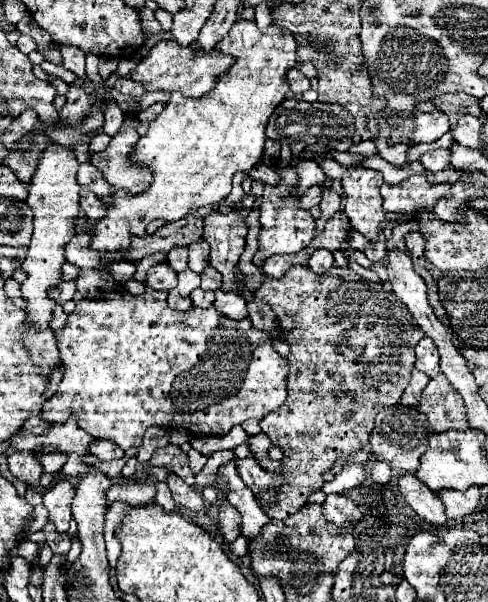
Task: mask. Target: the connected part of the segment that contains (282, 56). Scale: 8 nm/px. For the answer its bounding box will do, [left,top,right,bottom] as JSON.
[92,20,296,252]

